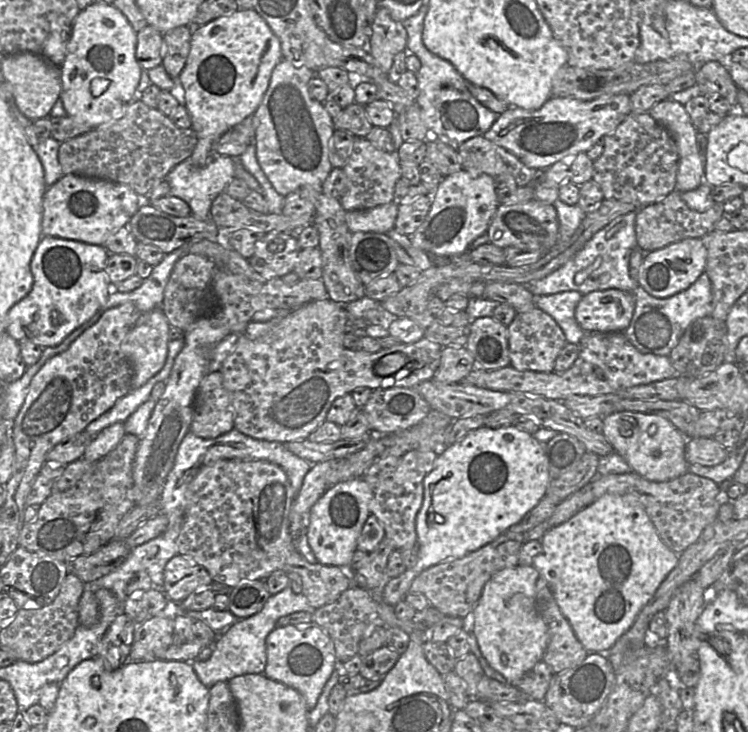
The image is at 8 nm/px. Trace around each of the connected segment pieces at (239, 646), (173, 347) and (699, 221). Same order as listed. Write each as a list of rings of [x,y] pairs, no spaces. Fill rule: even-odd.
[[[289,583],[279,593],[271,595],[260,612],[245,619],[237,619],[223,633],[217,633],[218,636],[212,645],[211,657],[206,661],[196,659],[191,662],[195,674],[201,683],[209,689],[217,682],[228,682],[243,674],[264,673],[267,662],[266,637],[277,626],[277,621],[281,617],[295,612],[313,614],[315,610],[302,593],[293,593]]]
[[[176,339],[168,342],[168,352],[163,368],[151,377],[144,385],[132,389],[125,396],[120,398],[114,406],[92,421],[85,429],[85,432],[95,437],[106,427],[118,422],[124,423],[137,408],[148,401],[151,391],[157,382],[164,382],[168,379],[176,356],[184,346],[184,339]]]
[[[674,190],[658,201],[637,210],[636,239],[638,248],[644,254],[687,238],[702,238],[714,230],[714,224],[725,214],[722,203],[715,203],[705,212],[695,211],[682,200],[680,193]]]

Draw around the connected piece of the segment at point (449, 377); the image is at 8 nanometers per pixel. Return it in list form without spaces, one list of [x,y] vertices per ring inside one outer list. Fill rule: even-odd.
[[[445,346],[432,379],[444,384],[460,383],[475,367],[474,357],[466,346]]]

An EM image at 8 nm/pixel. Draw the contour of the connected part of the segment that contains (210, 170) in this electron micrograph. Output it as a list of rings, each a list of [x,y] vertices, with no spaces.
[[[226,155],[214,156],[204,167],[196,167],[191,159],[186,159],[176,165],[164,178],[170,187],[168,196],[175,196],[185,201],[191,209],[191,215],[196,219],[211,218],[212,203],[217,196],[225,192],[225,188],[235,177],[234,169],[234,159]]]

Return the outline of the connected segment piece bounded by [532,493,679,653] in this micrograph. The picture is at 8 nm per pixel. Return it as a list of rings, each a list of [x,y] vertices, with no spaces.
[[[602,495],[566,522],[548,530],[540,542],[542,550],[532,565],[547,581],[560,611],[589,653],[610,650],[679,562],[679,555],[662,541],[642,504],[631,495]]]

